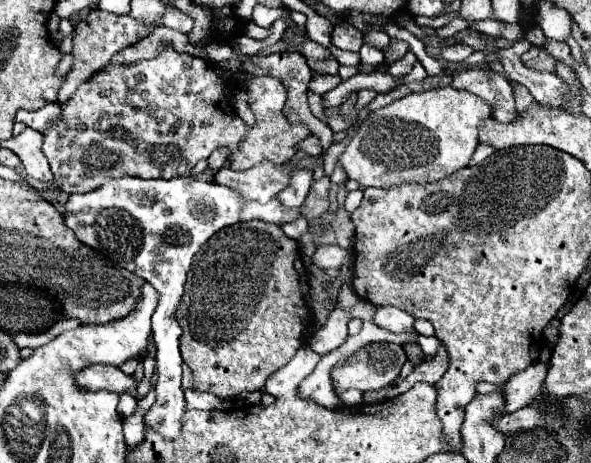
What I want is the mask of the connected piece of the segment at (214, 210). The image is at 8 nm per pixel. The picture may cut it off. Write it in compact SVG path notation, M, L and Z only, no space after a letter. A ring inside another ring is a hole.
M122 176L116 180L106 180L100 188L86 194L72 194L66 202L66 226L74 230L76 238L82 244L88 244L94 250L102 250L102 254L108 256L114 264L122 264L122 268L144 278L160 292L160 302L152 316L152 336L158 348L156 402L144 414L144 424L146 428L160 432L164 438L180 436L180 418L184 416L186 404L180 386L182 328L174 314L184 294L186 272L190 268L192 256L212 234L216 234L224 226L254 218L282 226L300 218L300 208L298 212L294 212L294 216L290 216L290 212L282 212L282 204L278 204L276 198L270 200L270 204L248 202L246 206L244 200L238 200L238 196L230 192L230 188L214 182L196 180L192 176L178 176L170 180Z

